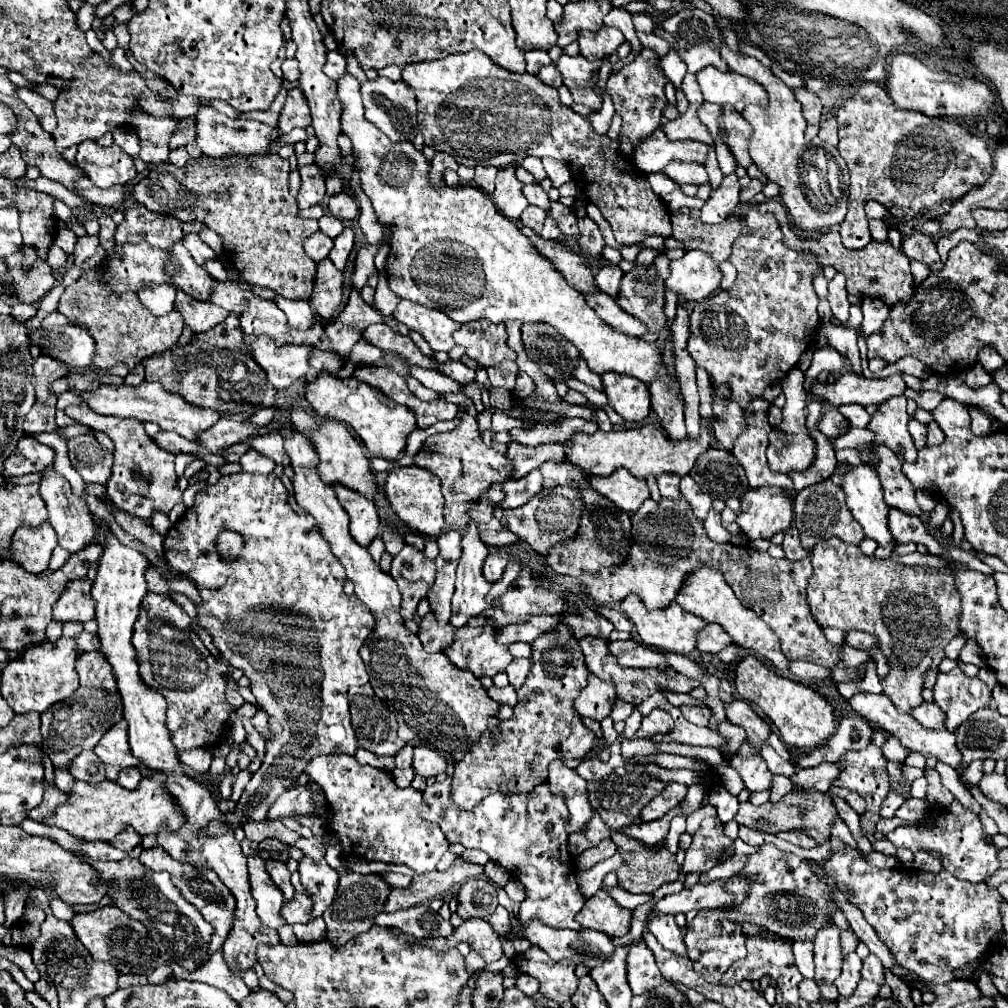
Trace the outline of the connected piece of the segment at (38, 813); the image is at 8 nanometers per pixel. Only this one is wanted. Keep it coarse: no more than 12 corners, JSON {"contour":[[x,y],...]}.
{"contour":[[44,780],[44,798],[40,806],[28,812],[32,820],[52,816],[66,794]]}

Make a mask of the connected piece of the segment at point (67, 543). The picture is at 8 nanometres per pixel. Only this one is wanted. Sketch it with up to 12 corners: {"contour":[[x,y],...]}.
{"contour":[[52,468],[40,496],[58,546],[78,552],[94,540],[86,498]]}

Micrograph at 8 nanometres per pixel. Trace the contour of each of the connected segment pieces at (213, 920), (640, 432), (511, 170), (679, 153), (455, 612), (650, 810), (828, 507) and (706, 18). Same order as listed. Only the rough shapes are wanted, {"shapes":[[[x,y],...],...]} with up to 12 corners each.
{"shapes":[[[160,846],[142,850],[150,870],[170,872],[184,898],[214,926],[210,954],[224,944],[236,908],[210,868],[178,862]],[[658,424],[576,432],[566,460],[584,476],[686,476],[710,448],[668,442]],[[518,162],[498,170],[496,208],[518,220],[528,200],[516,180]],[[654,130],[634,152],[634,166],[648,174],[668,162],[704,164],[708,146],[672,142]],[[472,522],[462,532],[462,558],[452,598],[454,628],[483,614],[488,626],[526,622],[488,610],[482,574],[488,546]],[[668,784],[644,806],[642,822],[662,818],[686,796],[686,784]],[[840,472],[794,500],[794,528],[806,550],[838,536],[864,540]],[[700,8],[664,20],[688,72],[728,72],[720,28]]]}

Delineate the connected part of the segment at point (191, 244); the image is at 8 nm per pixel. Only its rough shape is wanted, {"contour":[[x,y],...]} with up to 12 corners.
{"contour":[[188,234],[182,244],[188,248],[198,266],[216,258],[214,250],[200,240]]}

